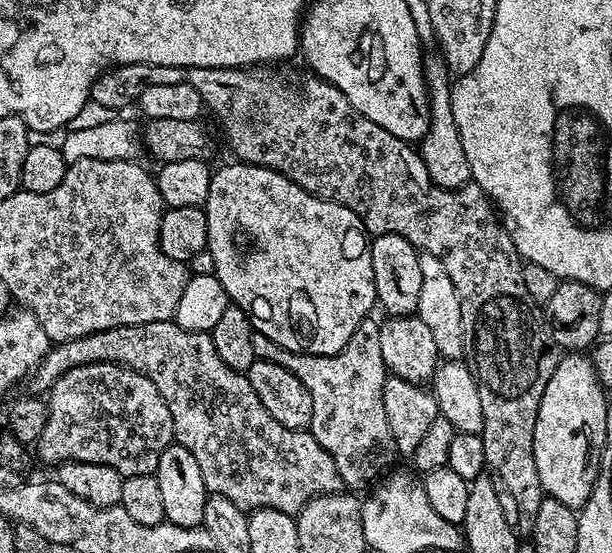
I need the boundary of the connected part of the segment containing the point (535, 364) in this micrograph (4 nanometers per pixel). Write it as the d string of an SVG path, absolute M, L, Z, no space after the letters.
M195 67L194 69L185 69L183 79L191 87L195 87L195 91L199 91L202 106L208 112L210 109L217 116L217 121L221 124L221 129L225 132L225 137L229 140L229 145L233 148L234 155L237 156L234 158L238 162L246 165L267 167L271 171L291 179L291 183L303 187L303 191L315 195L319 199L334 201L351 211L355 211L355 215L359 215L361 224L365 227L365 232L373 237L387 235L388 233L391 235L403 235L403 239L407 239L407 243L414 245L421 253L435 255L435 259L439 259L439 263L443 263L443 267L447 267L447 275L451 275L451 283L455 283L455 291L461 300L465 347L468 356L470 358L473 356L474 362L472 361L472 364L475 366L475 376L479 385L479 399L483 402L483 427L480 434L483 439L485 464L490 470L494 469L492 472L495 474L504 496L508 498L511 505L511 500L513 500L513 505L517 508L518 515L522 517L522 526L520 525L520 528L522 530L525 528L525 531L532 530L533 520L535 515L539 515L539 503L543 496L541 484L539 483L539 467L535 467L535 451L533 450L533 444L535 443L535 419L539 415L539 403L543 399L543 391L547 391L547 383L551 379L551 375L555 375L557 370L559 346L553 341L553 335L549 332L549 327L542 310L531 299L531 295L527 295L527 287L523 283L523 271L521 270L523 259L518 255L515 243L511 239L509 232L505 229L498 210L493 202L489 200L487 194L475 183L464 185L458 189L444 189L436 185L431 179L431 175L427 175L427 167L423 167L423 159L420 152L410 142L391 135L391 131L383 131L383 127L379 127L379 123L371 123L371 119L367 119L367 115L355 111L355 107L351 107L347 95L343 95L343 91L336 89L329 81L325 81L316 75L308 75L309 77L303 78L302 81L297 77L293 77L288 81L283 74L276 73L273 69L276 68L246 67L244 69L216 69L215 67Z

